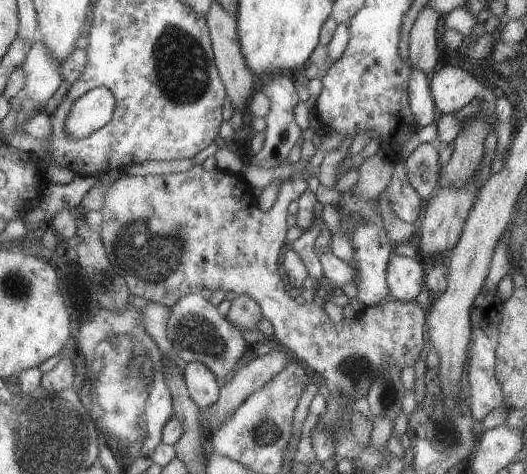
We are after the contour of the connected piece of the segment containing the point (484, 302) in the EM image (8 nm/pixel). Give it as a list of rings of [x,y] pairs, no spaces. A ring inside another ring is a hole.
[[[485,285],[483,286],[483,290],[479,292],[479,296],[477,296],[475,302],[473,302],[473,308],[471,308],[471,346],[470,352],[468,356],[467,364],[467,380],[471,383],[472,396],[470,402],[472,406],[470,410],[472,411],[472,416],[474,421],[482,421],[482,419],[488,415],[489,412],[492,412],[494,409],[500,408],[504,404],[504,395],[502,394],[501,386],[496,378],[496,349],[500,342],[500,333],[498,330],[499,324],[501,324],[501,320],[503,319],[502,311],[504,301],[501,300],[499,292],[485,292]]]

